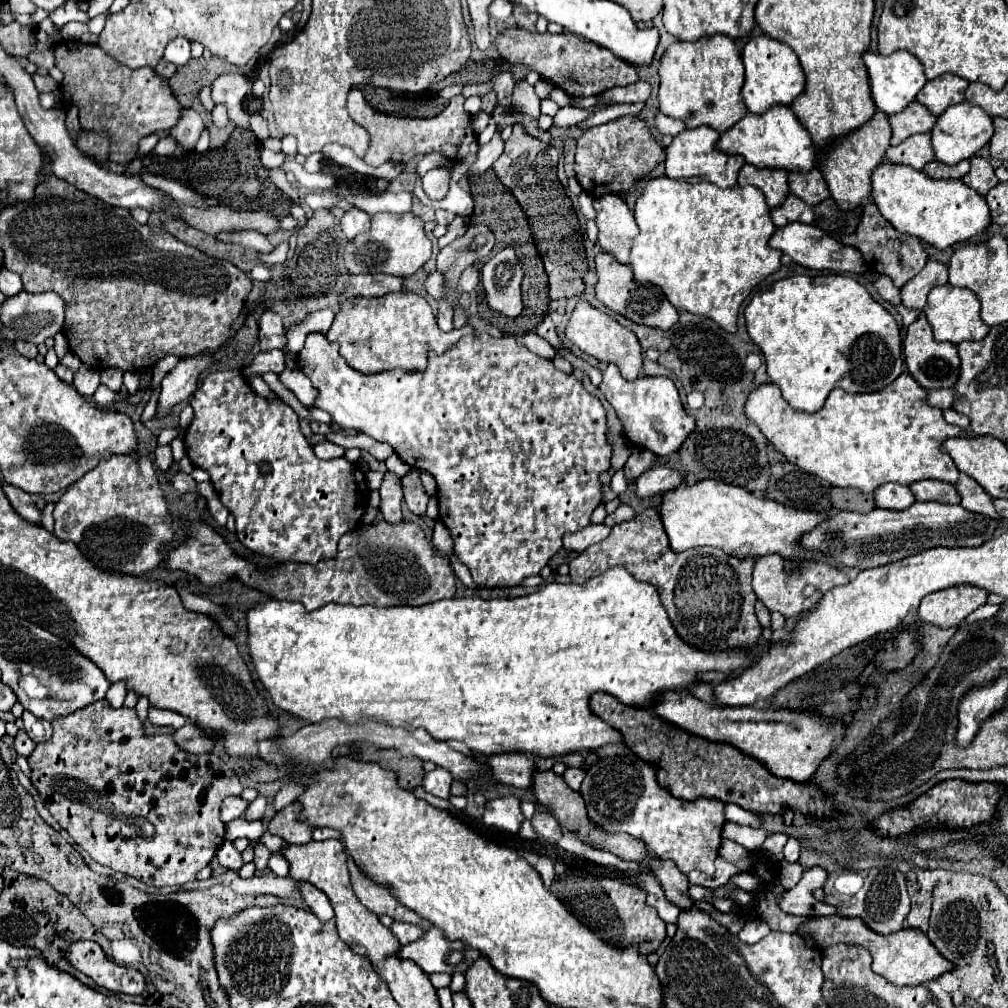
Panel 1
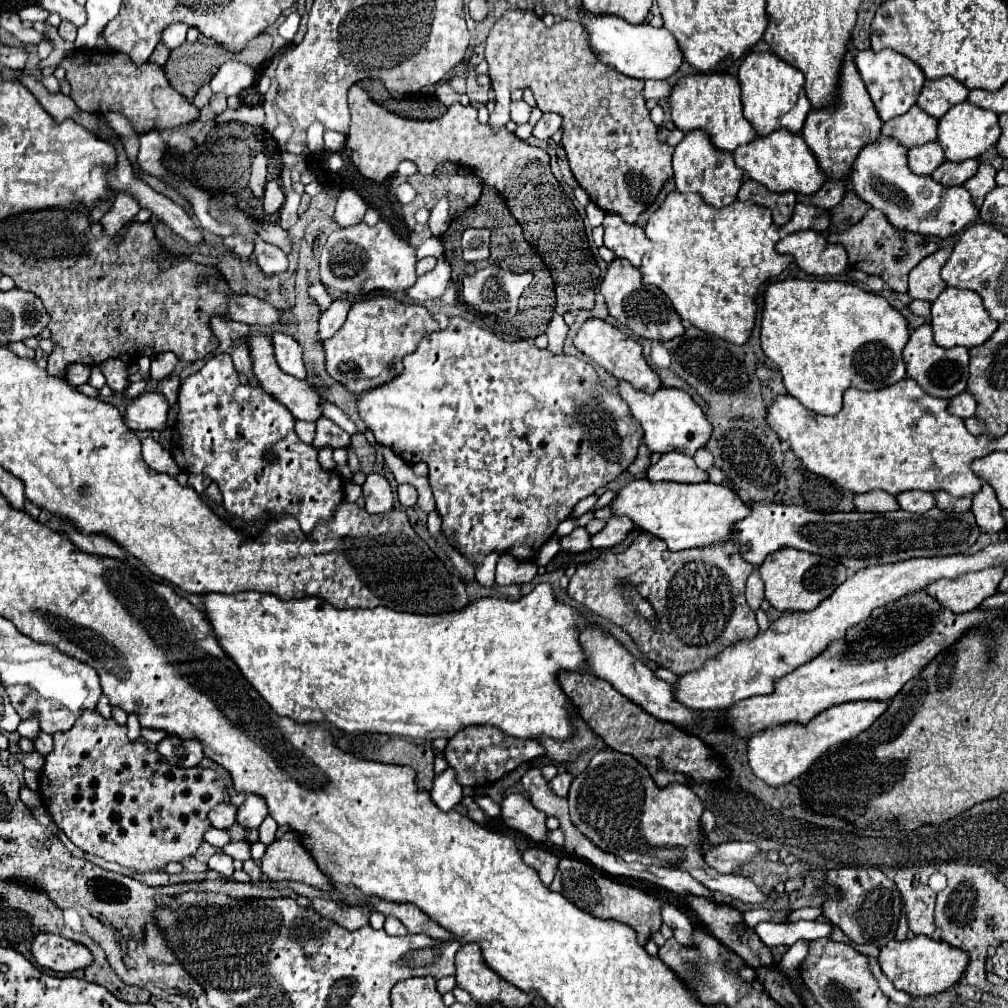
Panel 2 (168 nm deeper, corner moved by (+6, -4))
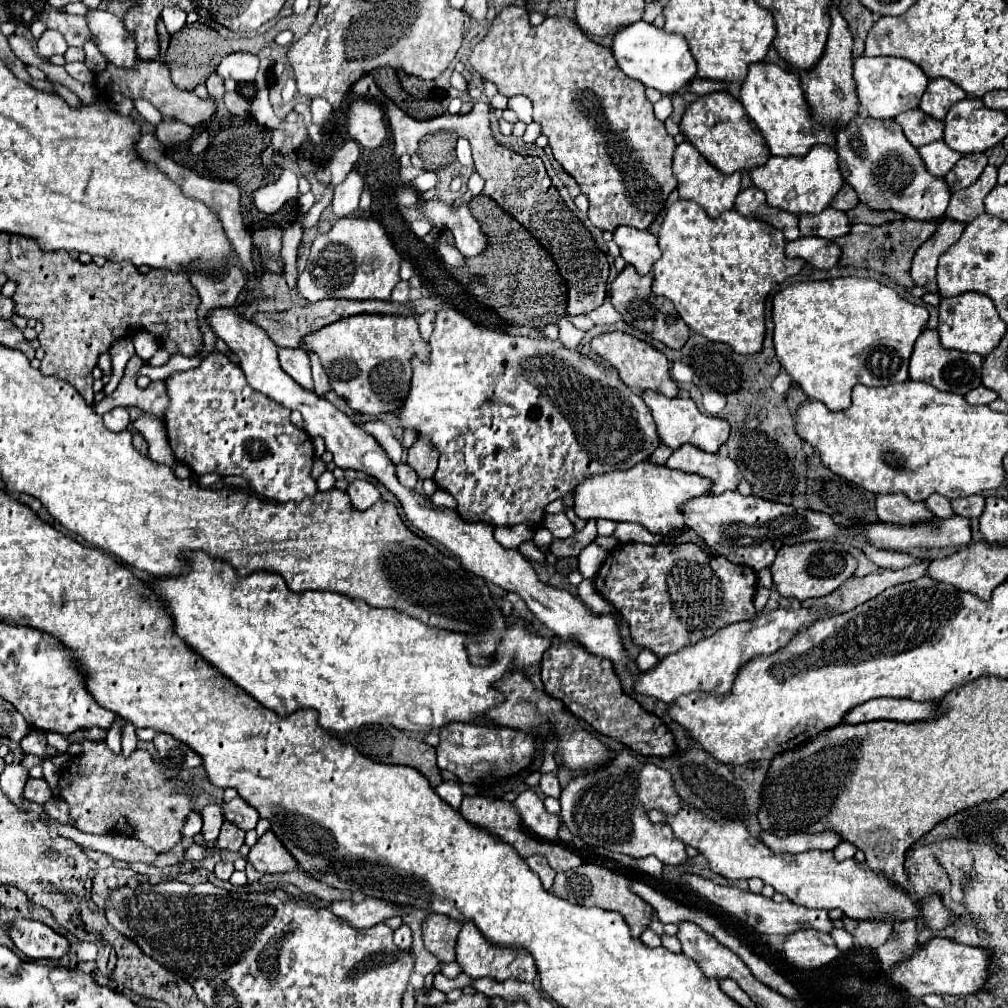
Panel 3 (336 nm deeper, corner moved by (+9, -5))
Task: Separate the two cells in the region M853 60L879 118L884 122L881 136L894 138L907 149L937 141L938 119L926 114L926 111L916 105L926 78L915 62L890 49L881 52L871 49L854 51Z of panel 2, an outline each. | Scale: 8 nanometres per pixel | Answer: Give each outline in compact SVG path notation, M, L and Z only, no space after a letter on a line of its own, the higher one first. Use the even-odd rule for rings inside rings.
M868 49L854 51L853 60L879 118L884 123L896 116L902 116L912 105L916 105L926 78L919 66L910 58L895 50L884 49L881 52L874 52L874 50Z
M912 105L908 112L896 116L882 125L881 136L894 138L904 148L921 146L937 141L938 119L933 118L917 105Z

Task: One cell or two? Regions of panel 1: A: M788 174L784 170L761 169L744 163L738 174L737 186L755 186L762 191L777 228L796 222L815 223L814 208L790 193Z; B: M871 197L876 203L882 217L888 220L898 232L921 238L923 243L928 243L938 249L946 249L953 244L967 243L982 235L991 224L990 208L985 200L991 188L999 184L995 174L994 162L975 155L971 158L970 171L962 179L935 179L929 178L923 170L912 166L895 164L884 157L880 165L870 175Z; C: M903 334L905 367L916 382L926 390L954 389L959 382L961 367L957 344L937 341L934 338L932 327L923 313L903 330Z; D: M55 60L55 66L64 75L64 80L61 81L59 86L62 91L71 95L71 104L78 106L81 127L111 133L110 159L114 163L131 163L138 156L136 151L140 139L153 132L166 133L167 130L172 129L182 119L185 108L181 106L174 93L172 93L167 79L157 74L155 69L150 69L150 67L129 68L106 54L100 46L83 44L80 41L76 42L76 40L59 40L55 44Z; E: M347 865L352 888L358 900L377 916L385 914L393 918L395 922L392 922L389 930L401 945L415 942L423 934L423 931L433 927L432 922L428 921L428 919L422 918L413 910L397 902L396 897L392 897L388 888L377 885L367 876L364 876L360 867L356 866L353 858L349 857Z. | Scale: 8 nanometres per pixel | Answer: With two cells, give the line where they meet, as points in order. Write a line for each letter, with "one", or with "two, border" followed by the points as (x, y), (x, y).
A: two, border (791, 193), (781, 204), (771, 209)
B: two, border (960, 179), (972, 188), (984, 197)
C: one
D: one
E: two, border (395, 921), (414, 923), (423, 930)

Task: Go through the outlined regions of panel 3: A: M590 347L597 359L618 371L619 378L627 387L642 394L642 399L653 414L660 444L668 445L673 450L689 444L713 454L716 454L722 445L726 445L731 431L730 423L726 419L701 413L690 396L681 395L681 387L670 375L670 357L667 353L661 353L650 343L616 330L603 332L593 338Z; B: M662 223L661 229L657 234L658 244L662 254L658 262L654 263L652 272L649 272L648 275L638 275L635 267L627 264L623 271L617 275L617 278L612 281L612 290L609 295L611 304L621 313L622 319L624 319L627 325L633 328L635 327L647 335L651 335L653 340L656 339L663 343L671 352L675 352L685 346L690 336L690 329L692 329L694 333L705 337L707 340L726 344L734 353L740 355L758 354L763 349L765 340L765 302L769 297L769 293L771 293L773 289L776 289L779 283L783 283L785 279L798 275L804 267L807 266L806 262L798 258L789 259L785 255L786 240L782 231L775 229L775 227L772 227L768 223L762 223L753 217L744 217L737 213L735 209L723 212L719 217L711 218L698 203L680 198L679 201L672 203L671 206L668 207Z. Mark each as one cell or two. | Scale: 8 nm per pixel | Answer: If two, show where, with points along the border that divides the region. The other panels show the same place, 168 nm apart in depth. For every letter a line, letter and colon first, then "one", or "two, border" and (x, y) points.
A: two, border (641, 393), (644, 390), (650, 389), (667, 397), (680, 395)
B: two, border (652, 272), (651, 289), (656, 294), (664, 296), (690, 328)

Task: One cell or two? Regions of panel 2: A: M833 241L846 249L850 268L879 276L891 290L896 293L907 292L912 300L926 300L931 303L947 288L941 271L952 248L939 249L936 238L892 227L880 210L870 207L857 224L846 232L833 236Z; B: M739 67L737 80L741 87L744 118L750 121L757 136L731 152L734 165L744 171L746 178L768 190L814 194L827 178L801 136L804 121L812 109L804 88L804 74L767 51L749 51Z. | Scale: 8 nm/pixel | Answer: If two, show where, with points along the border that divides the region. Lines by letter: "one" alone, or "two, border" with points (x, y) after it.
A: two, border (939, 249), (924, 257), (909, 272), (907, 291)
B: two, border (800, 133), (778, 128), (768, 133), (757, 135)

